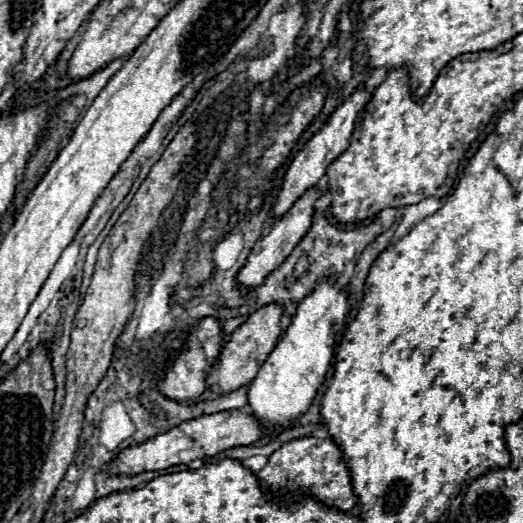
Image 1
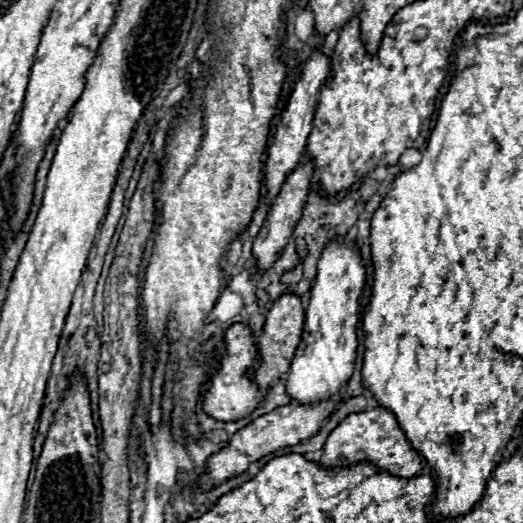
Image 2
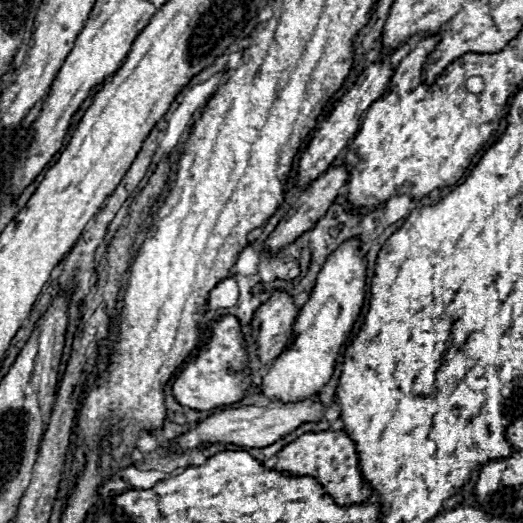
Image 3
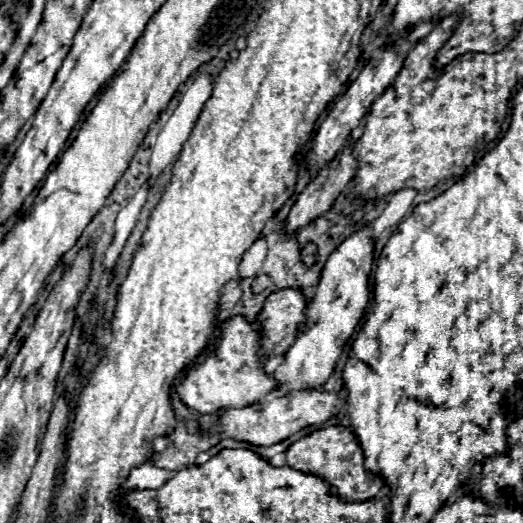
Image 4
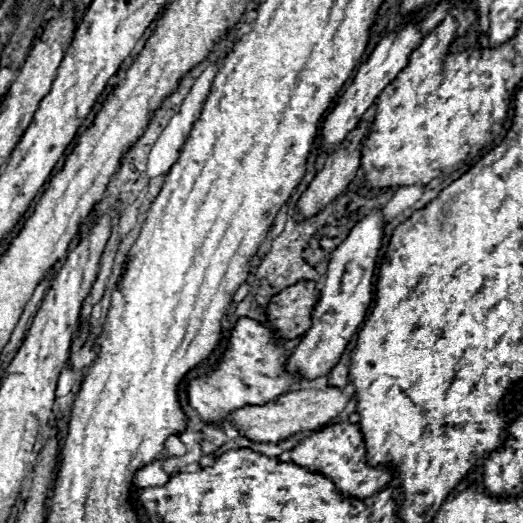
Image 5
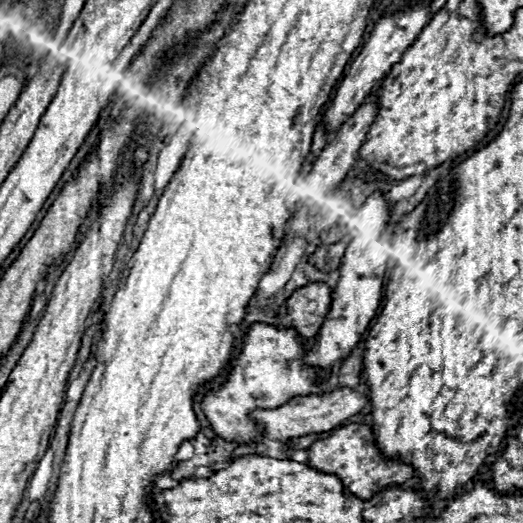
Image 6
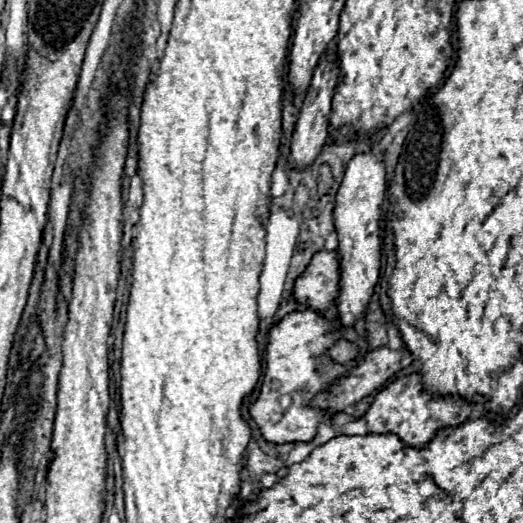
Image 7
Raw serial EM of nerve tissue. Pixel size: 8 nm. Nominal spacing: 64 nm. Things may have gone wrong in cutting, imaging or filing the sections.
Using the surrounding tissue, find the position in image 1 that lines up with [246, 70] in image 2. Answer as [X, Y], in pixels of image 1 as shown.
[298, 73]

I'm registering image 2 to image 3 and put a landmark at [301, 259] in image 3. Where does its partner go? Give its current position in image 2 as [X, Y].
[299, 249]

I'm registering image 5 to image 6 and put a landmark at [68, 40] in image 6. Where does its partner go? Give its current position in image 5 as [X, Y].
[76, 41]

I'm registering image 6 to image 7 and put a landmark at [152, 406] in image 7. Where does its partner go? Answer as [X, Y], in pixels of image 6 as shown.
[118, 368]

